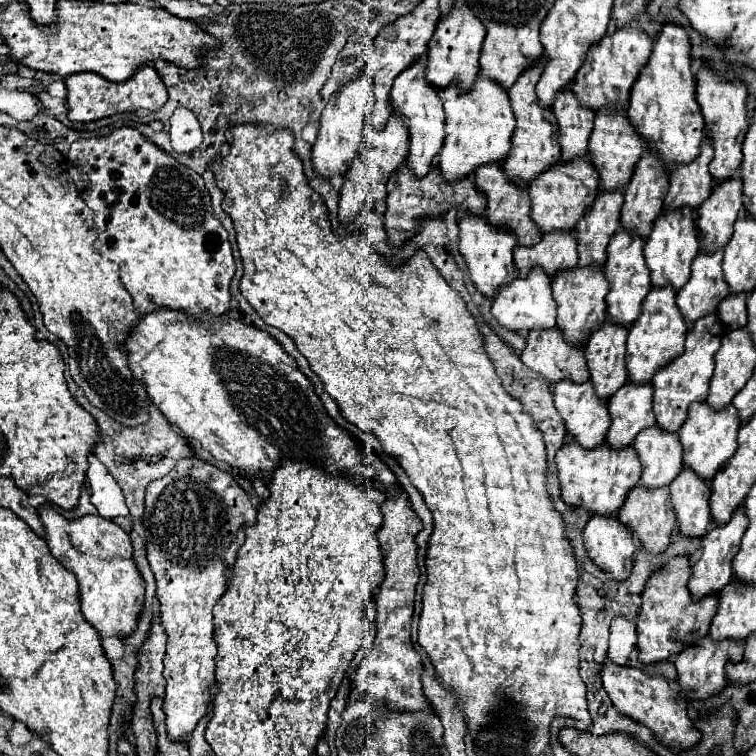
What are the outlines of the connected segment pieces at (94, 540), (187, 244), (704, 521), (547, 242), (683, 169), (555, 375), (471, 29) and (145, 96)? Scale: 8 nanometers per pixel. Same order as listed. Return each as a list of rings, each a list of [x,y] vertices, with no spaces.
[[[41,507],[39,517],[45,527],[45,541],[49,545],[49,551],[65,569],[73,571],[79,581],[81,611],[83,611],[85,619],[99,631],[101,637],[125,639],[125,637],[133,635],[133,631],[137,629],[139,613],[143,611],[143,603],[145,603],[145,581],[133,563],[133,547],[131,547],[129,535],[113,521],[103,519],[99,515],[85,515],[77,521],[67,521],[55,509]]]
[[[121,127],[109,137],[75,141],[67,155],[67,167],[81,199],[93,211],[99,233],[95,249],[119,267],[121,283],[131,293],[141,315],[153,313],[161,307],[185,311],[193,319],[203,311],[217,317],[229,311],[229,283],[235,275],[235,261],[227,241],[227,231],[213,215],[209,191],[201,175],[177,163],[169,153],[131,127]]]
[[[685,467],[669,485],[671,503],[677,515],[677,531],[683,537],[703,537],[711,519],[709,497],[711,491],[689,467]]]
[[[555,231],[543,235],[541,243],[535,247],[517,247],[515,249],[515,269],[523,277],[529,269],[541,267],[549,277],[571,271],[577,267],[577,241],[571,231]]]
[[[705,139],[701,145],[699,157],[689,163],[673,169],[669,175],[669,193],[665,197],[665,209],[681,209],[681,205],[693,205],[697,211],[699,205],[713,191],[713,177],[709,173],[709,163],[713,157],[711,143]]]
[[[559,329],[531,331],[521,361],[539,373],[549,385],[563,379],[573,383],[585,383],[589,379],[583,349],[569,345],[561,337]]]
[[[455,5],[451,13],[439,21],[435,35],[429,41],[429,51],[427,51],[429,81],[433,81],[433,85],[437,85],[439,91],[443,91],[449,85],[457,85],[461,87],[461,91],[469,91],[473,79],[477,79],[479,75],[479,55],[483,39],[485,39],[483,23],[467,7]]]
[[[145,65],[141,67],[129,81],[125,83],[111,83],[95,73],[77,73],[65,79],[67,85],[67,103],[69,103],[69,119],[77,123],[89,123],[103,117],[111,117],[115,113],[135,113],[139,109],[157,111],[167,101],[167,89],[159,77],[159,73]]]

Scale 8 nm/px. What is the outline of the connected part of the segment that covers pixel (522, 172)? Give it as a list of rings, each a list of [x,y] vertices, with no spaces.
[[[541,57],[533,67],[529,67],[525,73],[521,73],[521,77],[509,89],[511,109],[515,113],[517,127],[515,127],[515,133],[513,133],[513,139],[511,139],[513,149],[503,163],[503,171],[509,177],[509,181],[513,181],[517,185],[531,183],[535,177],[539,177],[551,165],[555,165],[559,161],[559,155],[561,155],[561,149],[559,149],[559,143],[557,143],[557,119],[555,119],[551,109],[539,107],[539,101],[537,101],[537,95],[535,95],[535,85],[541,77],[543,67],[545,67],[545,57]]]

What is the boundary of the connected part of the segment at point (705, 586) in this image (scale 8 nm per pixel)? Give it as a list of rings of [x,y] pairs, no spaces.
[[[737,509],[729,521],[729,525],[719,525],[715,529],[711,529],[703,539],[701,539],[701,545],[703,545],[703,553],[701,557],[693,563],[691,567],[691,577],[689,577],[689,593],[693,597],[693,601],[699,601],[707,595],[719,595],[721,589],[731,581],[733,577],[733,571],[731,571],[731,559],[735,557],[735,553],[739,551],[739,541],[743,537],[747,529],[747,515],[743,513],[743,509]]]

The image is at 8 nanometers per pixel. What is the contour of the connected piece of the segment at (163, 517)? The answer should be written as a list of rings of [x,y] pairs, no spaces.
[[[199,457],[181,459],[177,467],[163,479],[153,481],[145,495],[145,545],[149,567],[157,581],[159,619],[167,633],[165,653],[165,679],[167,695],[163,711],[167,715],[167,735],[171,741],[189,741],[199,719],[209,711],[209,685],[215,681],[215,655],[217,645],[213,643],[213,607],[225,593],[225,581],[229,581],[229,569],[237,557],[237,549],[245,541],[245,529],[257,519],[249,495],[233,481],[233,477]]]

